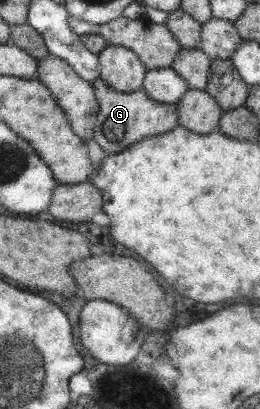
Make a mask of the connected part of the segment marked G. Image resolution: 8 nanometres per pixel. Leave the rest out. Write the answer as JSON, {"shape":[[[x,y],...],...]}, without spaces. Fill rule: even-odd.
{"shape":[[[99,78],[94,79],[90,84],[99,107],[92,139],[99,144],[105,155],[115,154],[145,136],[159,135],[178,125],[175,104],[153,101],[143,89],[121,93],[110,88]]]}

